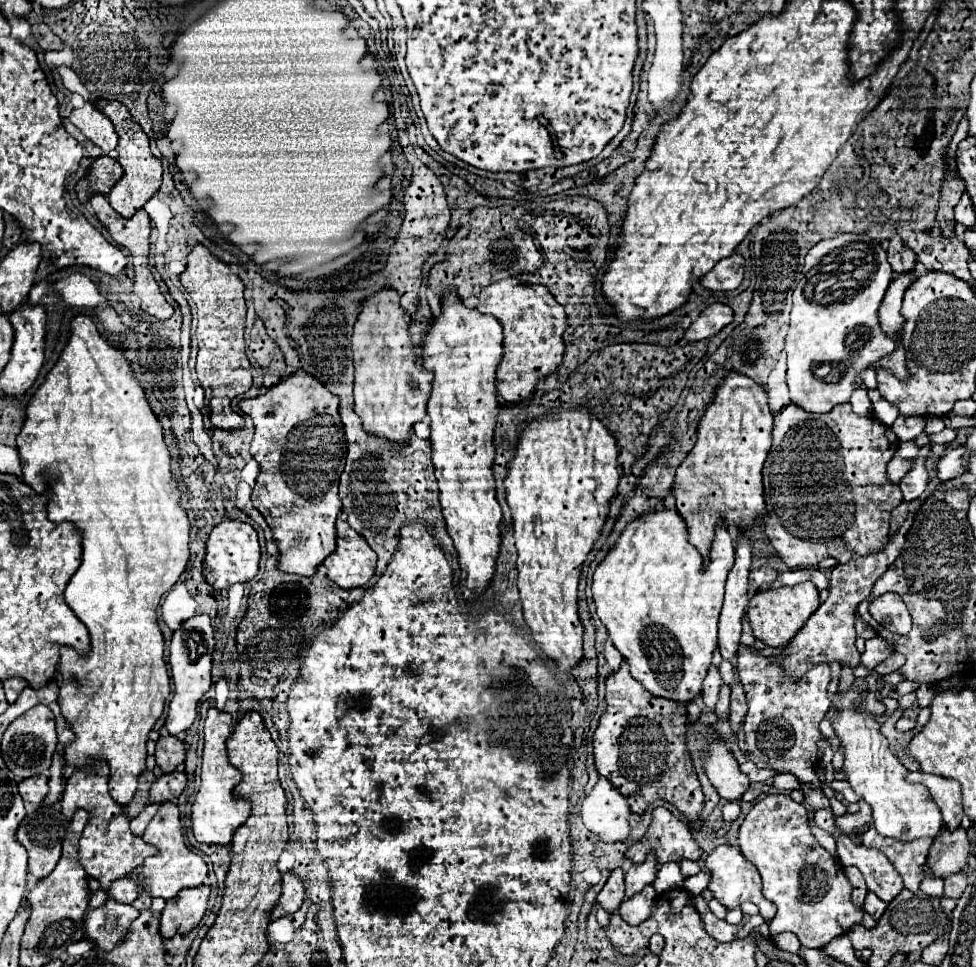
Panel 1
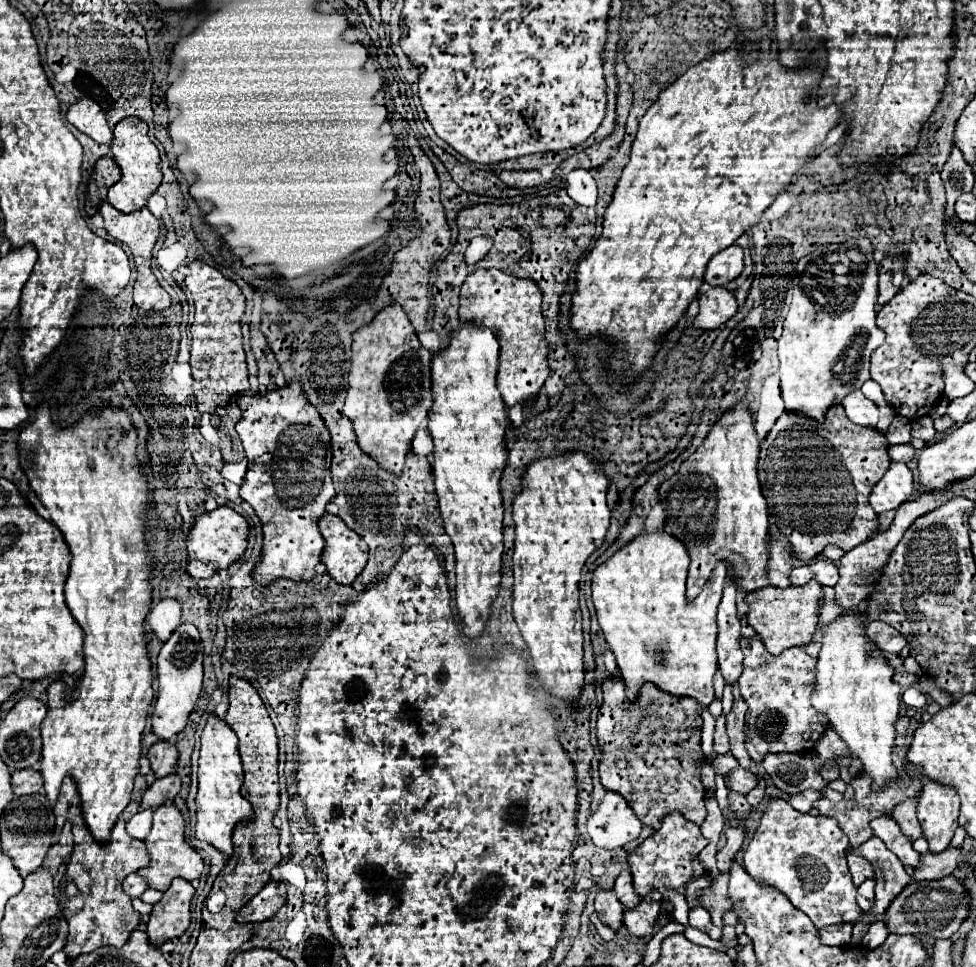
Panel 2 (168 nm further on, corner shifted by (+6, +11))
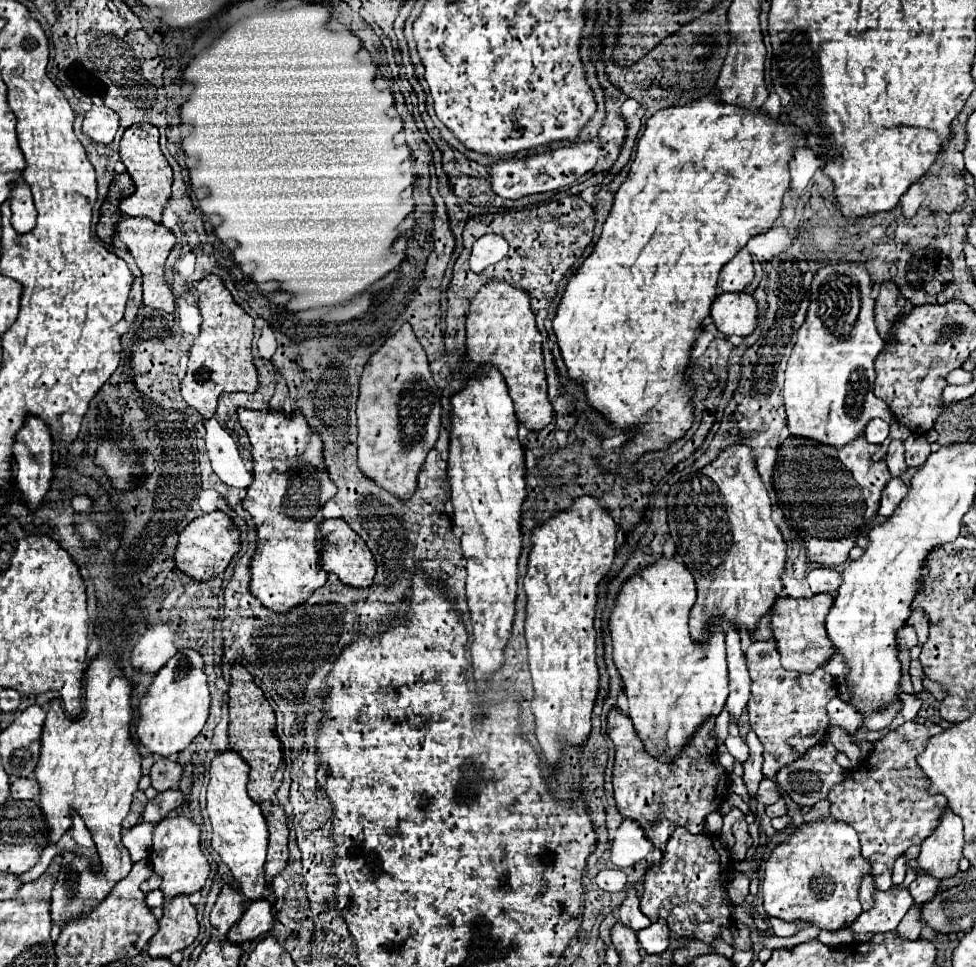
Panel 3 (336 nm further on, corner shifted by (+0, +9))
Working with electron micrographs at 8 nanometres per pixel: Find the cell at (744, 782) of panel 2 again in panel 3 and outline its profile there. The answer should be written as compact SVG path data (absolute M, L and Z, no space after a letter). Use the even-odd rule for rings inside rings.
M762 779L760 783L760 789L756 793L756 801L764 803L764 805L772 805L780 799L780 791L778 791L778 785L772 781L772 779Z

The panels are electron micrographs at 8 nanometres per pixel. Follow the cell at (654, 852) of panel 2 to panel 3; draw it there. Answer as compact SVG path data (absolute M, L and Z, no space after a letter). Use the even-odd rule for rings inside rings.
M678 827L666 845L662 863L650 867L646 873L640 909L650 921L666 919L668 927L678 937L712 943L720 937L722 927L732 927L732 911L726 893L728 871L730 855L718 837L704 833L692 835L690 831Z

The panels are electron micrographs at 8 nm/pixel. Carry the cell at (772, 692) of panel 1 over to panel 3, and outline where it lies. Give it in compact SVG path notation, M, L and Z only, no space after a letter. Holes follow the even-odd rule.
M774 639L754 641L748 647L746 661L752 679L752 695L748 701L750 725L764 745L762 773L768 779L776 779L782 767L800 759L810 747L826 741L830 729L826 703L838 695L838 683L824 669L816 669L810 675L782 669Z

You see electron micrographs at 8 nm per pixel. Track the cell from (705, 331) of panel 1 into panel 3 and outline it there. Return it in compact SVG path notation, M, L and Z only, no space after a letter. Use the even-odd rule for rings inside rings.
M722 293L712 305L712 319L724 335L748 337L758 325L758 305L748 293Z

